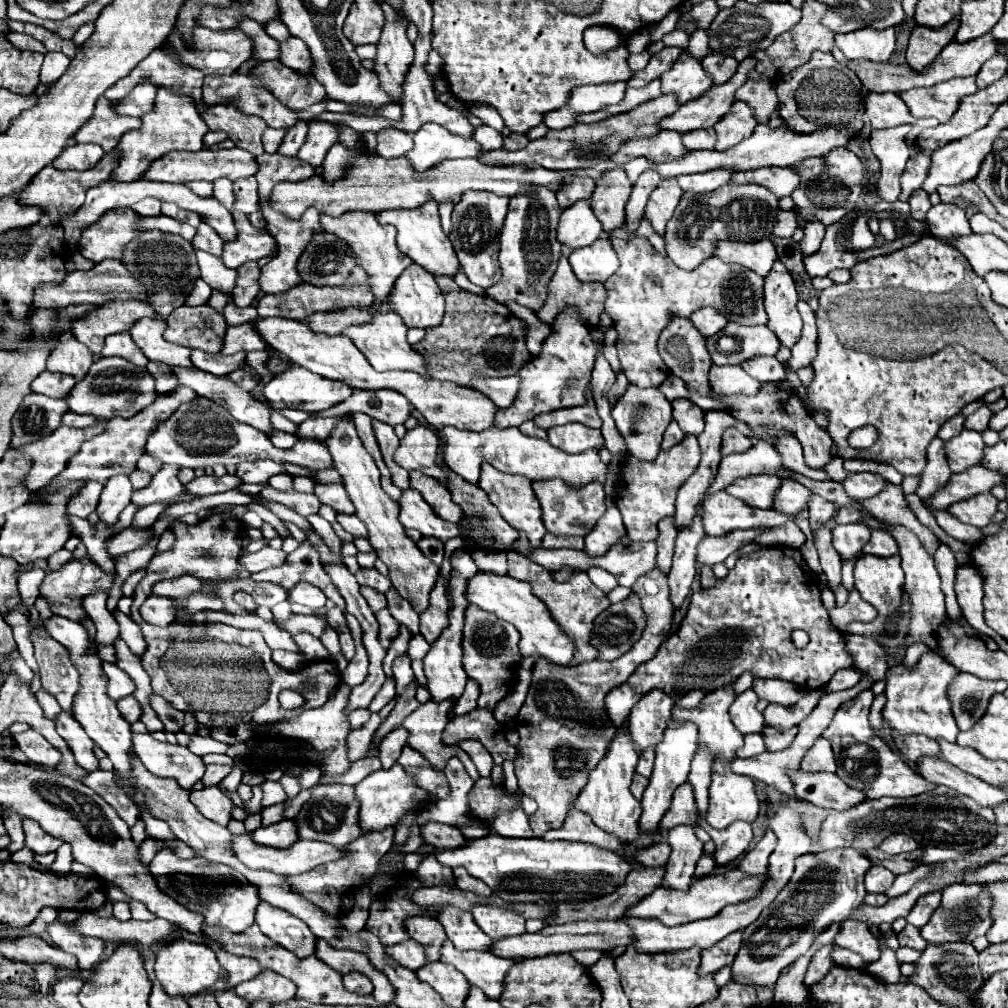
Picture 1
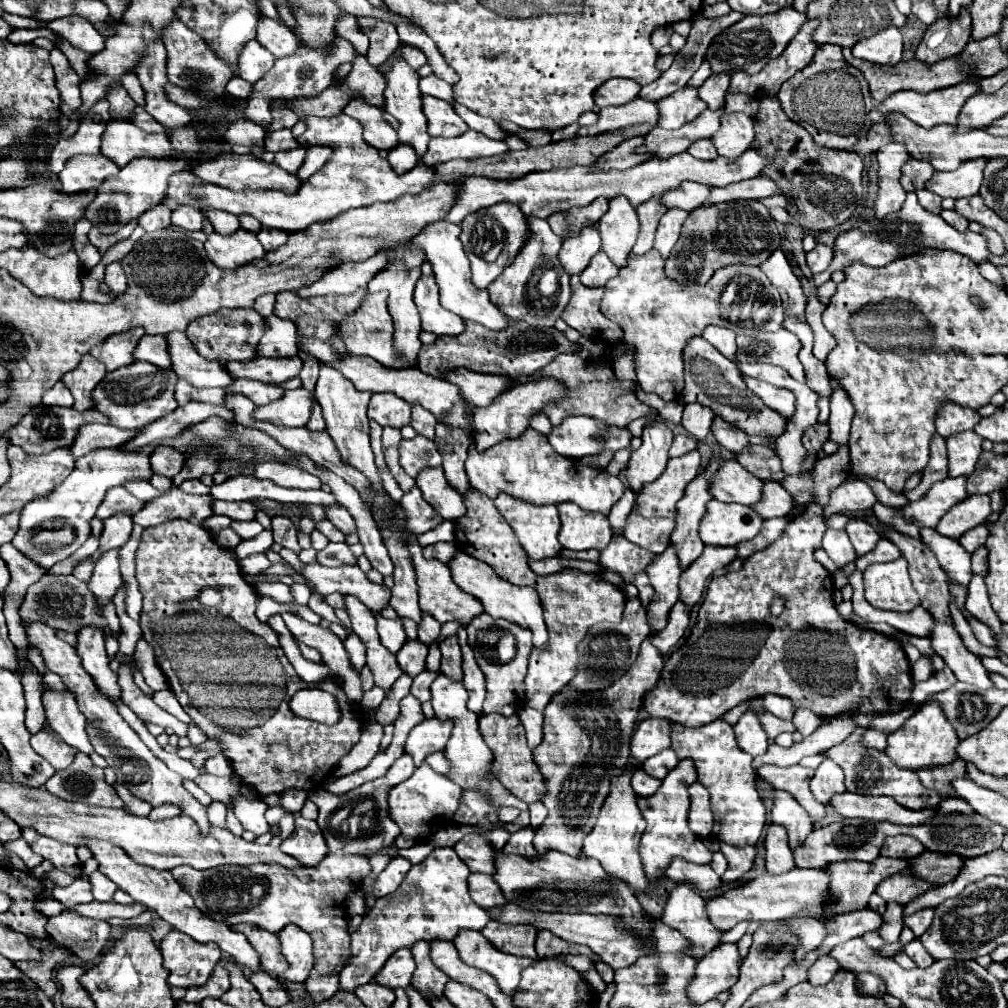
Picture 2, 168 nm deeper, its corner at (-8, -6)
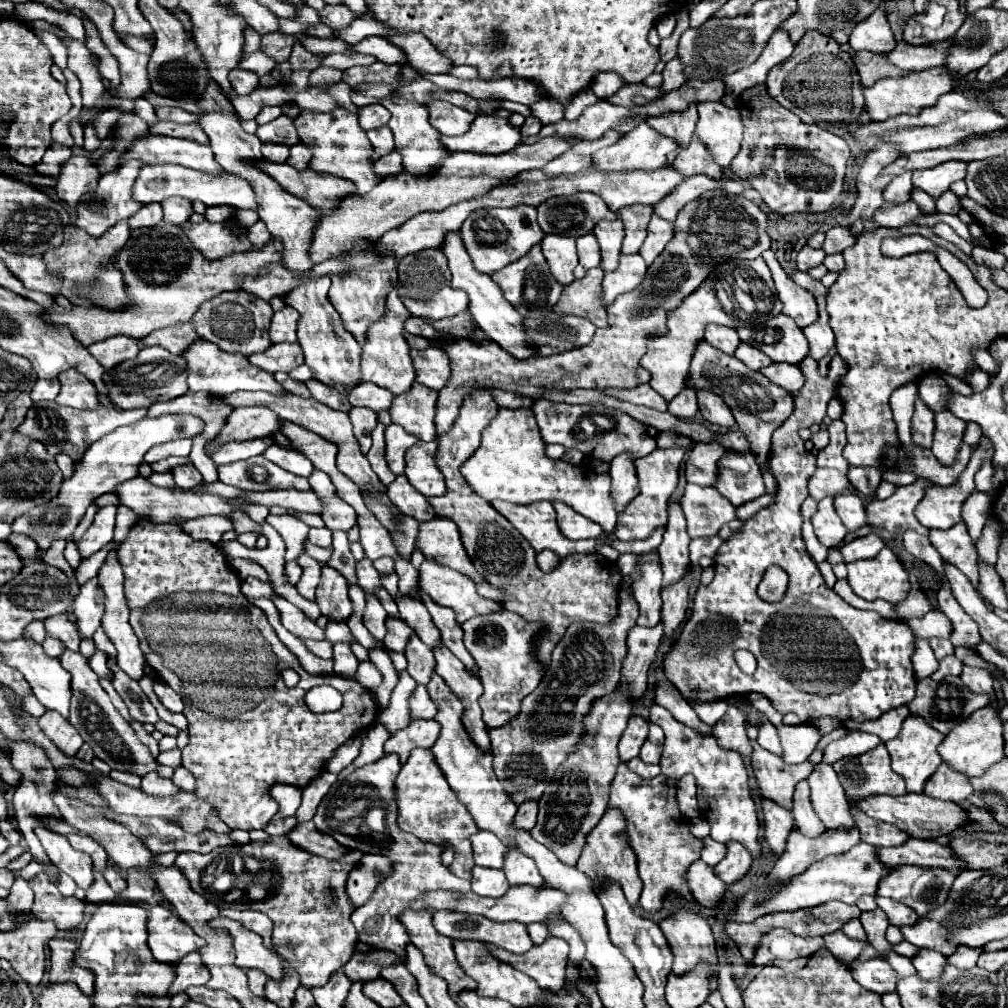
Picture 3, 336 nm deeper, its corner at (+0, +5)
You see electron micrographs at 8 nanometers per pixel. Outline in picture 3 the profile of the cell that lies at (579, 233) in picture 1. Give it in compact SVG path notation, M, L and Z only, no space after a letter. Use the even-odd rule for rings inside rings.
M546 235L542 241L542 253L548 261L554 279L560 285L568 285L574 281L574 267L578 265L576 237Z

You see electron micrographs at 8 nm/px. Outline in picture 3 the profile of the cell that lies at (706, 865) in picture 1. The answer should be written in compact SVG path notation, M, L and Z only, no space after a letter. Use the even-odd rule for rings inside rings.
M712 837L704 839L704 849L702 849L702 857L700 857L704 863L714 867L716 863L720 863L724 859L724 855L726 855L726 845L724 843L714 841Z

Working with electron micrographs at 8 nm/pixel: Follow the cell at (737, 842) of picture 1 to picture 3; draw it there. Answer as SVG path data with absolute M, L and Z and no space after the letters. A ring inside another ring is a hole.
M731 841L726 844L727 853L724 859L714 867L714 873L722 879L726 885L732 885L740 881L752 864L752 857L740 843Z

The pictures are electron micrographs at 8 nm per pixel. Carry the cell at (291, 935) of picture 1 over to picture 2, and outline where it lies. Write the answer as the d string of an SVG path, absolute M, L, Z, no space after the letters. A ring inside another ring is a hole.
M288 924L278 932L278 940L282 944L282 954L290 962L290 968L286 974L282 974L280 980L304 982L314 968L314 944L310 934L294 924Z

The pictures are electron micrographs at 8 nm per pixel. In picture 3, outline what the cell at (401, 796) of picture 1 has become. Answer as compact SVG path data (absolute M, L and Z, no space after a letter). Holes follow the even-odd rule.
M418 749L412 751L408 761L402 765L398 779L396 779L396 795L398 795L398 827L402 831L414 833L420 841L424 843L434 843L438 847L452 847L454 849L454 863L450 865L450 873L454 873L460 879L472 879L472 867L474 867L474 859L472 859L472 843L470 843L470 835L474 835L478 831L474 819L470 819L470 813L466 811L466 807L462 807L462 803L458 803L458 797L454 795L454 791L450 791L446 777L442 775L440 767L436 765L434 753L430 749Z

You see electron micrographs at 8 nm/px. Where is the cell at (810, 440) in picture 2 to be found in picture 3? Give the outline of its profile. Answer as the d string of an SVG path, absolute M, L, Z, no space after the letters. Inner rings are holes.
M806 357L806 359L800 363L800 367L802 367L802 371L806 371L806 387L802 387L802 391L796 395L796 409L794 409L794 413L792 413L792 415L774 431L774 435L772 435L772 447L770 447L770 461L768 461L768 467L770 467L770 473L772 473L774 479L776 479L776 495L774 495L774 499L772 499L772 503L770 503L768 507L764 507L764 509L760 509L756 515L752 515L752 517L750 517L738 531L734 531L734 535L732 535L730 539L726 539L726 541L720 545L720 549L716 551L716 555L714 555L714 581L712 581L710 585L706 585L706 587L698 587L698 593L696 593L696 597L694 597L692 615L690 615L690 619L684 623L682 633L680 633L680 637L678 637L678 641L676 641L676 645L674 645L674 649L666 655L666 659L664 659L664 671L666 671L666 677L668 677L668 679L672 681L672 685L682 693L682 697L684 697L686 701L716 701L716 699L736 697L736 695L760 693L760 695L764 695L764 697L770 699L772 707L774 707L778 713L784 715L784 713L790 713L790 711L792 711L792 713L796 713L802 721L814 721L814 719L820 719L820 717L838 717L840 721L852 719L852 721L862 723L862 721L868 721L868 719L878 719L882 713L886 713L886 711L890 711L890 709L894 709L894 707L898 707L898 705L908 705L908 703L914 699L914 693L916 693L916 677L914 677L914 667L912 667L912 653L914 653L914 649L916 649L916 647L914 647L916 637L914 637L912 629L910 629L902 619L888 619L888 617L882 617L882 615L878 615L878 613L874 613L874 611L860 611L860 609L854 609L852 605L848 605L844 599L840 599L840 597L836 595L836 591L830 589L830 587L824 583L824 579L822 579L822 575L820 575L820 571L818 571L814 559L812 559L812 557L808 555L808 551L806 551L804 539L802 539L802 535L800 535L800 527L802 527L800 505L802 505L802 501L808 497L808 479L810 479L810 475L816 471L816 465L814 465L814 463L816 463L816 457L814 457L812 453L806 451L804 441L798 437L798 431L800 431L802 427L810 427L812 423L822 423L822 419L826 417L826 405L828 405L828 401L830 401L832 397L836 397L836 385L834 385L834 381L822 379L822 377L818 375L818 363L816 363L812 357ZM774 563L780 565L782 569L788 569L788 577L790 577L786 595L784 595L784 599L782 599L780 603L768 603L768 601L760 599L758 593L756 593L756 587L758 587L758 583L762 581L764 569L770 567L770 565L774 565ZM736 649L748 649L748 651L756 657L758 669L754 671L754 675L744 675L744 673L738 669L738 665L736 665L736 661L734 661L734 651L736 651Z

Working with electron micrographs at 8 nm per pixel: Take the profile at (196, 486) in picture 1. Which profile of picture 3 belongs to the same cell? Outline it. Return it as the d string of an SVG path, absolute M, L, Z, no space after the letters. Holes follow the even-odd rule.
M262 455L218 467L220 481L242 491L272 491L272 489L310 489L308 479L282 471L282 467Z

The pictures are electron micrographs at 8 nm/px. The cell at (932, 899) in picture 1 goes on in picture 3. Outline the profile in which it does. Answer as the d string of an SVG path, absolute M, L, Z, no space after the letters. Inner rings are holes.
M878 897L878 907L888 915L890 925L902 927L902 925L912 925L918 921L918 915L914 915L914 911L910 911L910 907L902 905L902 903L894 903L894 899Z

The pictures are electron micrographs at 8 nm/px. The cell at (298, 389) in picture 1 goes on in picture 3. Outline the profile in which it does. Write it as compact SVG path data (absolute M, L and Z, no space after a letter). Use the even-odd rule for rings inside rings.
M238 407L228 417L226 425L218 435L218 443L224 441L248 441L256 437L266 437L276 433L280 427L280 417L266 407Z

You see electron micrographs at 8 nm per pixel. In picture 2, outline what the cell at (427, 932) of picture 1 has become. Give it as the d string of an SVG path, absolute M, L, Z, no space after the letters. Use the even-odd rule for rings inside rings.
M422 942L418 946L412 946L414 960L418 962L418 970L414 972L412 986L416 990L426 990L426 994L442 994L444 984L450 980L430 958L430 944Z

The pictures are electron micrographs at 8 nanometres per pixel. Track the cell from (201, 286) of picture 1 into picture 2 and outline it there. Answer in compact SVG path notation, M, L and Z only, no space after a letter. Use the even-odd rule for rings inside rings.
M266 294L266 296L260 296L258 300L256 300L256 304L254 304L254 310L258 312L258 314L262 314L262 318L266 318L266 316L270 316L272 314L272 306L274 306L274 294Z

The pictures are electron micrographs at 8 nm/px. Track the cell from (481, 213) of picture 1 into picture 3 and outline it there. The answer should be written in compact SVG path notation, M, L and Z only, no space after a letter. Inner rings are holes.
M530 205L512 207L512 209L478 209L474 211L460 229L464 247L474 263L474 267L482 273L496 273L506 263L512 263L526 255L534 245L538 245L544 237L544 231L536 223L536 209Z

